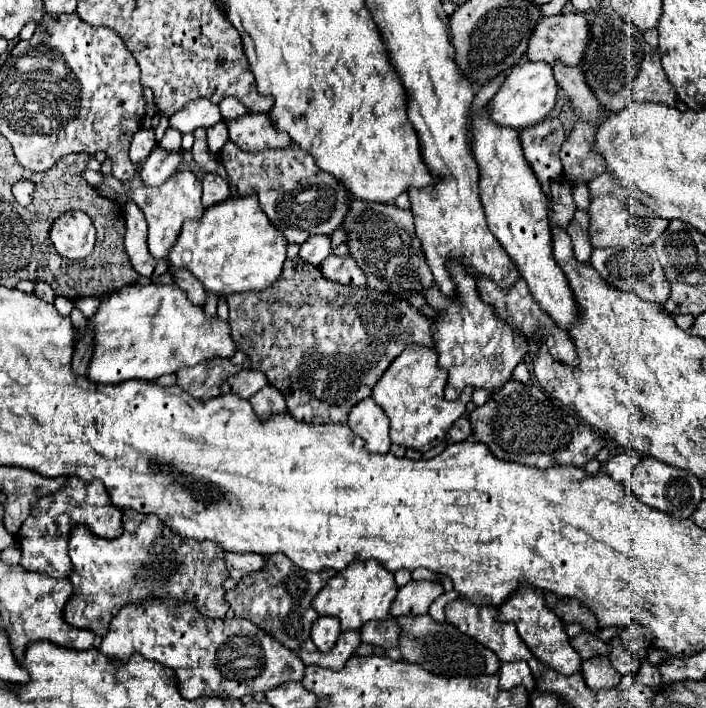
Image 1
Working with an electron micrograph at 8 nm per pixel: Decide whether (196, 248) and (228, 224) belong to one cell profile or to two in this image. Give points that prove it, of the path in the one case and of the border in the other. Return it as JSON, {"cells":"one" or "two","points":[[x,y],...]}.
{"cells":"one","points":[[206,243]]}

